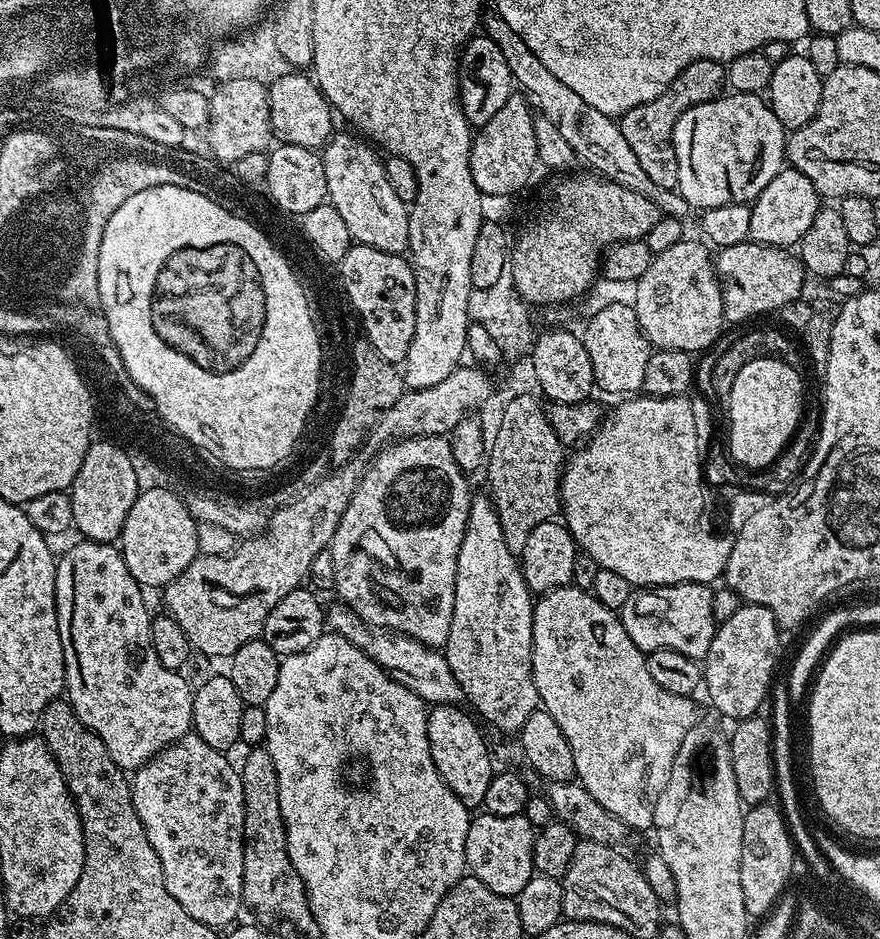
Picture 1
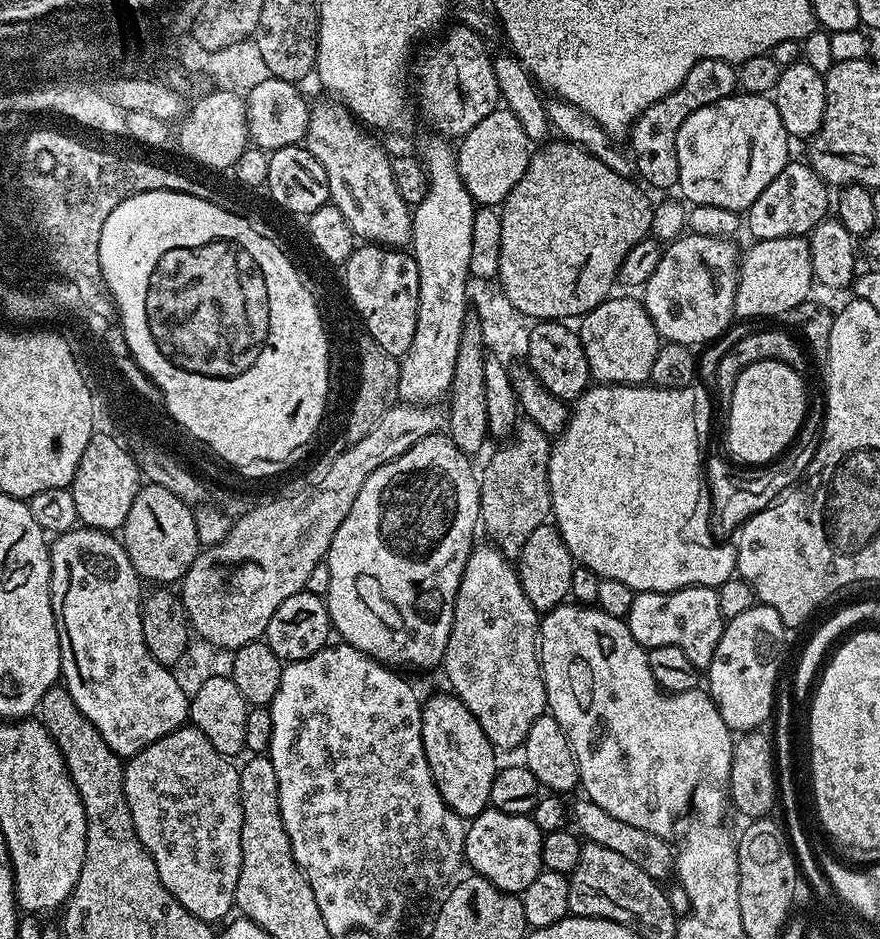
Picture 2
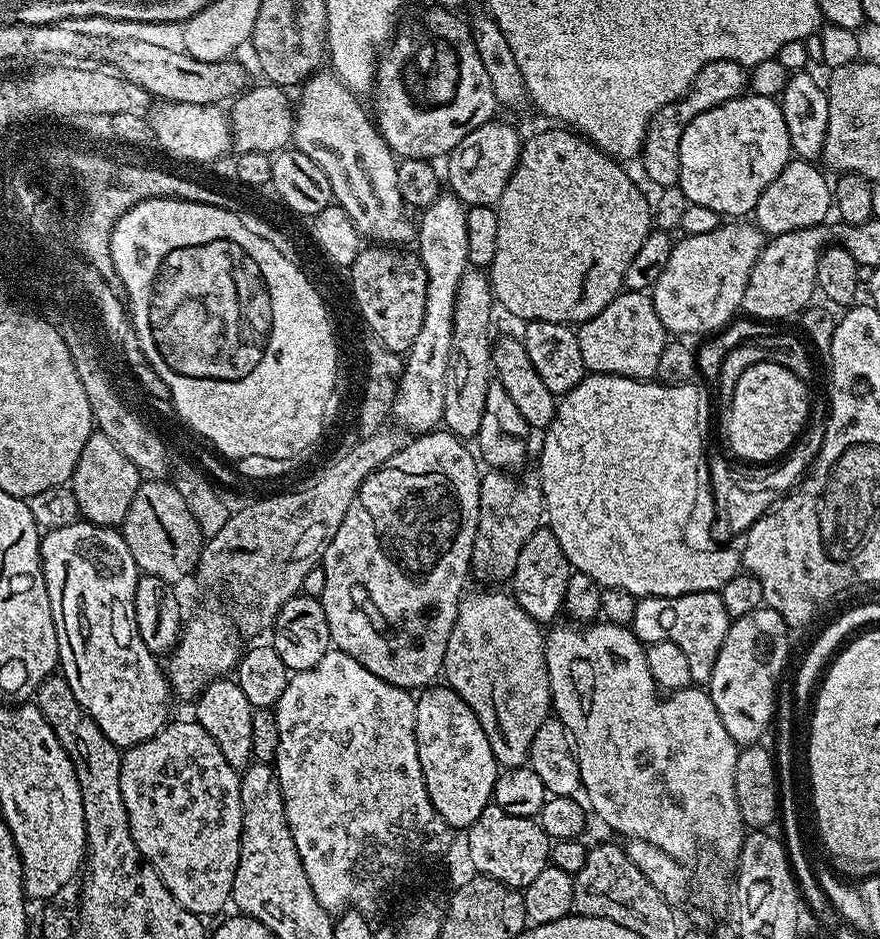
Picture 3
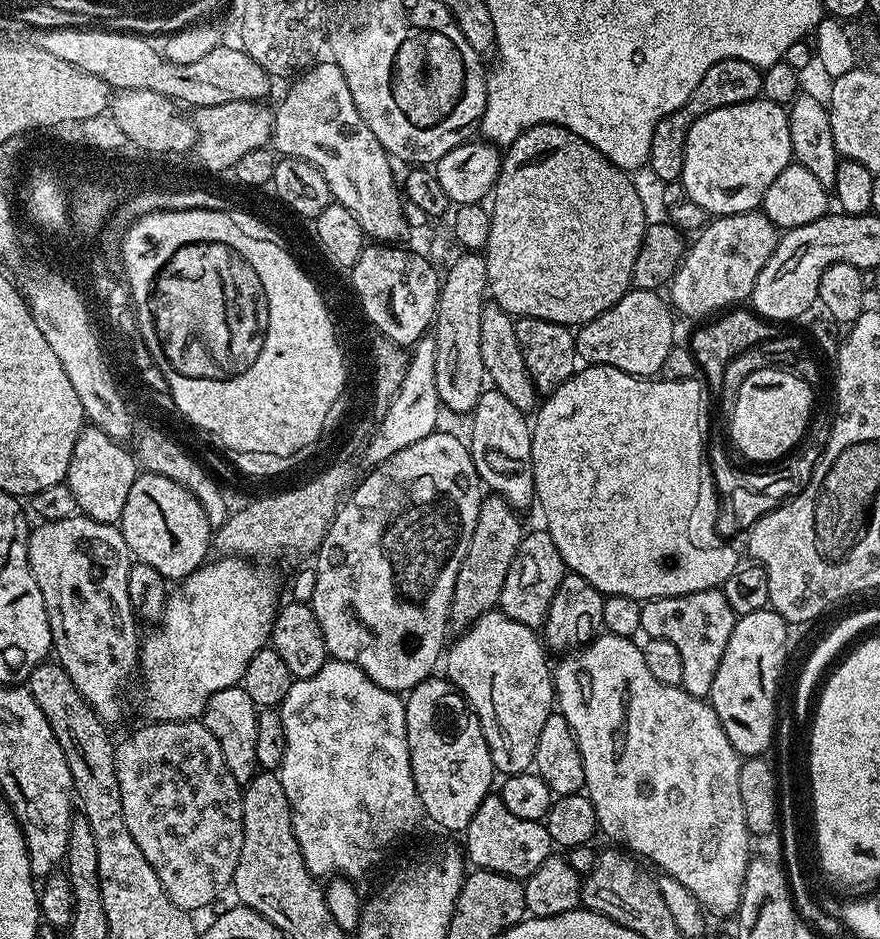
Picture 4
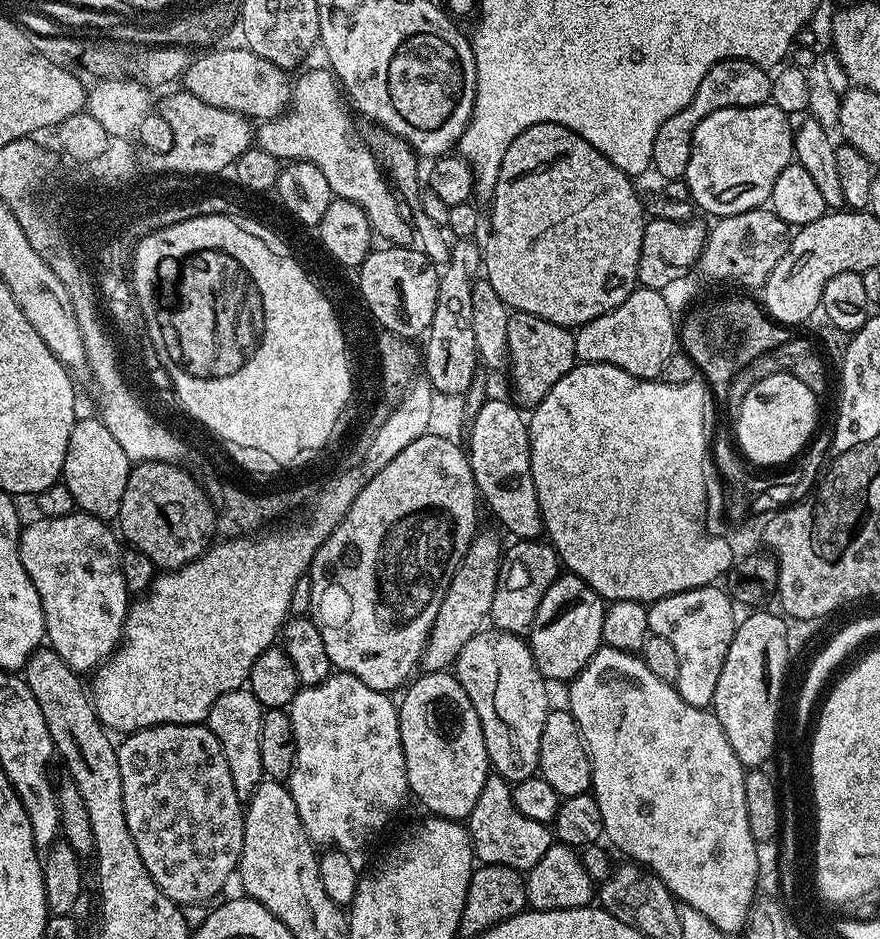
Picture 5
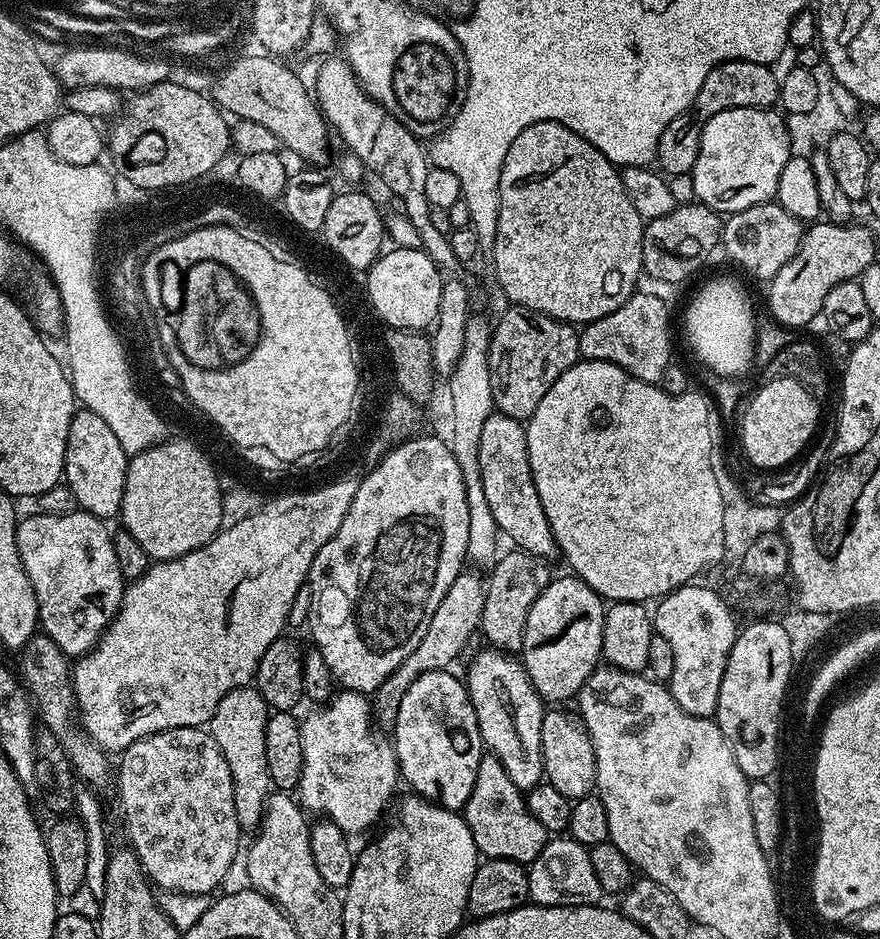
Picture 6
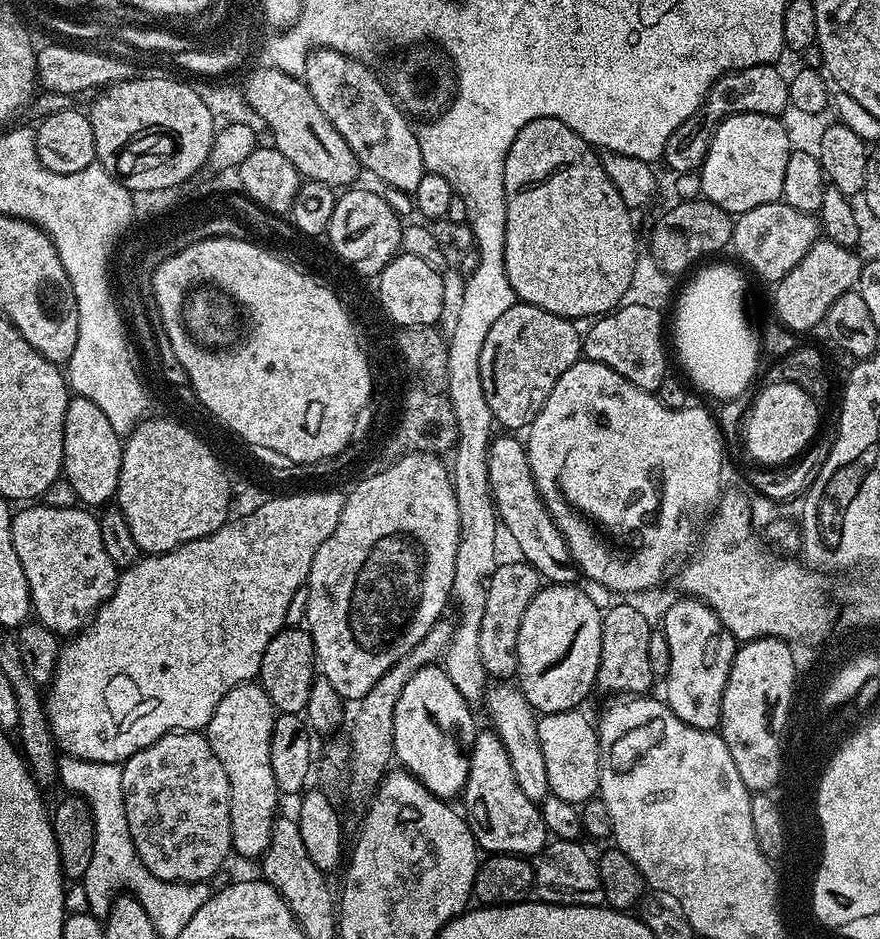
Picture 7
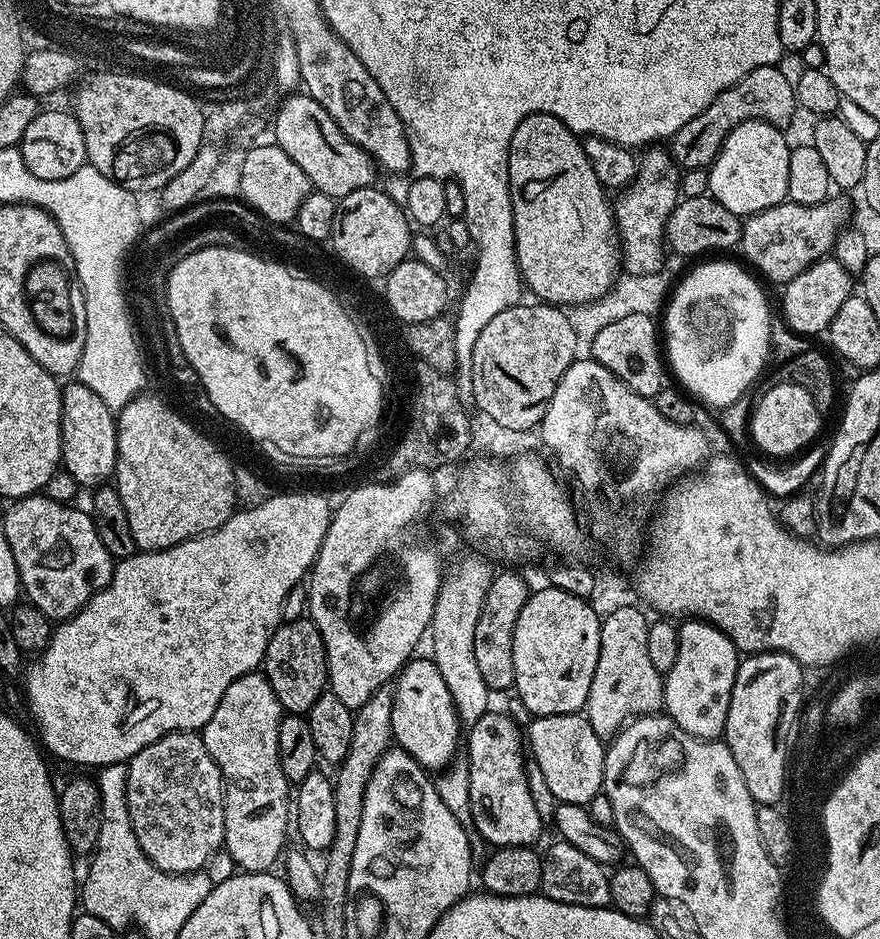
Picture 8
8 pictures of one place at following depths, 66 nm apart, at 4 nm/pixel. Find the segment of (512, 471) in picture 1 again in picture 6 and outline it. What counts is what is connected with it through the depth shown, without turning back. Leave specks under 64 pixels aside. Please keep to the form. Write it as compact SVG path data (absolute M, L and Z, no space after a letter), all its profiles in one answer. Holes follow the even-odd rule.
M461 570L458 578L446 590L442 602L438 602L438 610L434 610L434 618L430 618L430 626L426 626L426 634L422 634L422 642L402 658L402 666L378 686L378 690L371 697L372 718L377 725L388 724L395 725L398 718L398 706L402 706L402 698L406 690L410 690L413 682L418 682L422 674L430 674L441 670L451 669L452 663L464 652L464 647L472 640L472 635L477 635L482 618L482 606L484 605L485 581L480 580L469 570Z

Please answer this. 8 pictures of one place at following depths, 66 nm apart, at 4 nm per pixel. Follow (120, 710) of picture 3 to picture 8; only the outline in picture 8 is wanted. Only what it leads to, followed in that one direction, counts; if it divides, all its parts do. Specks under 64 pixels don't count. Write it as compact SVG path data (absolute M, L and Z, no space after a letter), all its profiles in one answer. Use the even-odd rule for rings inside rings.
M43 494L23 496L7 506L2 526L6 530L6 542L10 542L10 554L14 554L18 566L20 587L27 603L42 610L53 622L68 620L93 594L107 586L112 577L114 561L106 546L102 546L102 538L98 538L96 523L87 511L79 512L76 506L59 504Z

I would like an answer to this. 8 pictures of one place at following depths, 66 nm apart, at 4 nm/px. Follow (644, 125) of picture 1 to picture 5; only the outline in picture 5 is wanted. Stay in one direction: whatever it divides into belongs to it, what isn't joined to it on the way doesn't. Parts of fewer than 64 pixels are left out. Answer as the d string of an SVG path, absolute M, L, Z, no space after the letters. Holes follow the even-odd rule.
M723 60L710 70L706 70L706 78L698 86L694 98L678 110L678 114L670 114L662 127L658 129L658 135L654 138L654 150L652 151L652 168L654 172L662 176L665 181L678 180L686 174L686 166L690 162L690 150L694 130L702 118L714 114L714 110L723 108L749 108L759 104L769 103L772 99L772 76L769 69L758 66L749 60Z

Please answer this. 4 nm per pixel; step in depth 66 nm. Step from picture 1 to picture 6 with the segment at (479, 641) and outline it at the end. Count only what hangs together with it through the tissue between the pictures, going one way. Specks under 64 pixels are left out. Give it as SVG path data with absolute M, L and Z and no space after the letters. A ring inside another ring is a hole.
M491 646L485 649L485 652L473 658L466 675L466 687L478 718L480 738L484 741L485 749L508 768L510 782L527 790L544 780L542 718L546 704L534 690L528 672L515 655Z

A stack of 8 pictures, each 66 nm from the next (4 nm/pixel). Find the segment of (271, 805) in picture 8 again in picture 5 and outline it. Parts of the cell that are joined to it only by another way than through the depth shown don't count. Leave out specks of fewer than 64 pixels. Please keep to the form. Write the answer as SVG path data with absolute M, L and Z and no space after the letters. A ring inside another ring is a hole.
M247 687L235 688L218 702L210 710L206 727L218 738L222 746L222 754L226 754L226 766L230 766L230 778L234 778L234 790L242 798L247 798L254 794L254 790L259 786L260 781L265 779L262 770L262 750L258 742L262 738L262 718L265 707L254 698L254 694Z

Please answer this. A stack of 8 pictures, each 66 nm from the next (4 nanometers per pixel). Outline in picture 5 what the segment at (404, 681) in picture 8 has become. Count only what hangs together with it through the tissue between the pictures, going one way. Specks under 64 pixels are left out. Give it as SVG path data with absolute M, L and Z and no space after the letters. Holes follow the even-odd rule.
M448 670L417 675L403 692L404 701L399 701L398 711L402 750L406 758L408 791L413 797L420 799L425 813L441 816L443 820L467 821L468 815L474 810L474 802L478 802L478 794L482 794L482 786L486 786L490 775L486 742L478 714L466 690L462 690L455 675Z

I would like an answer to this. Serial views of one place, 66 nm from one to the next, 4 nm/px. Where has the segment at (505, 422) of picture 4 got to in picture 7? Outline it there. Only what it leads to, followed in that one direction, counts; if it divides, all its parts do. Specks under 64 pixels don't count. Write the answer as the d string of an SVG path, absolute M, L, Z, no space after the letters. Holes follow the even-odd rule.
M497 435L489 445L488 477L491 482L493 504L503 529L505 526L520 550L519 555L538 570L541 579L551 584L576 584L580 571L564 536L553 522L552 515L549 514L536 483L533 482L523 443L510 437L513 435L500 435Z

